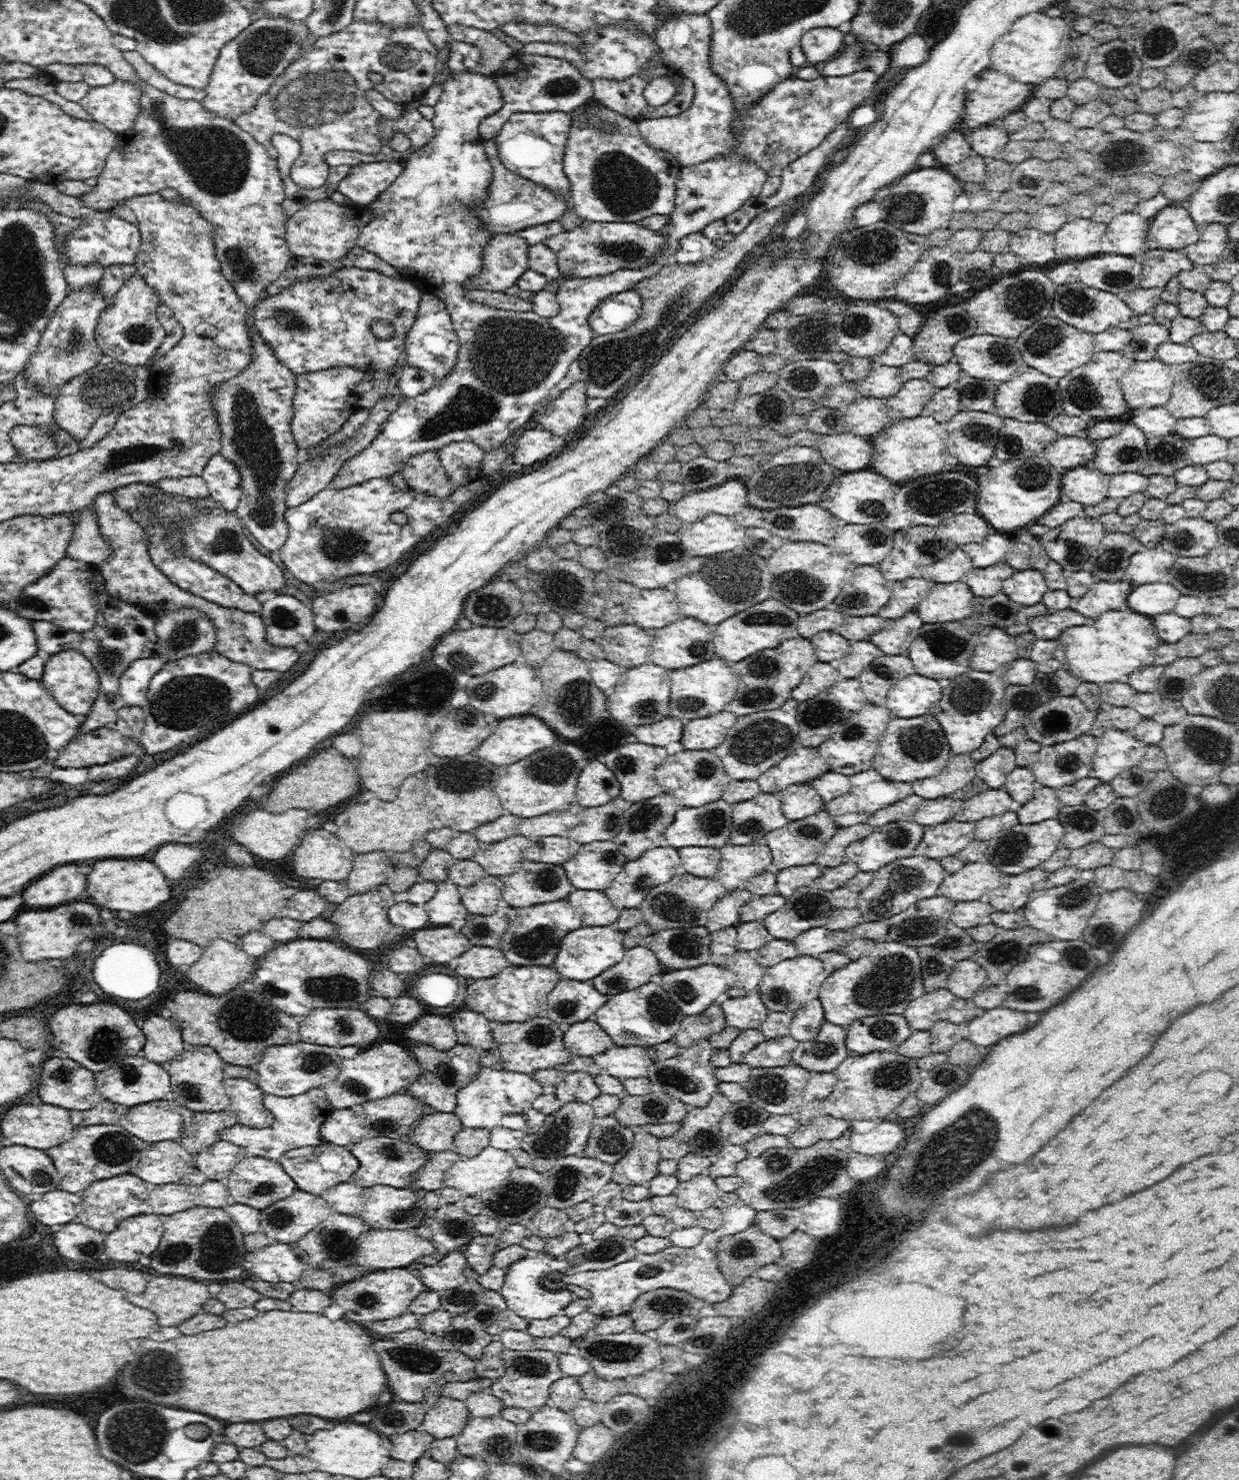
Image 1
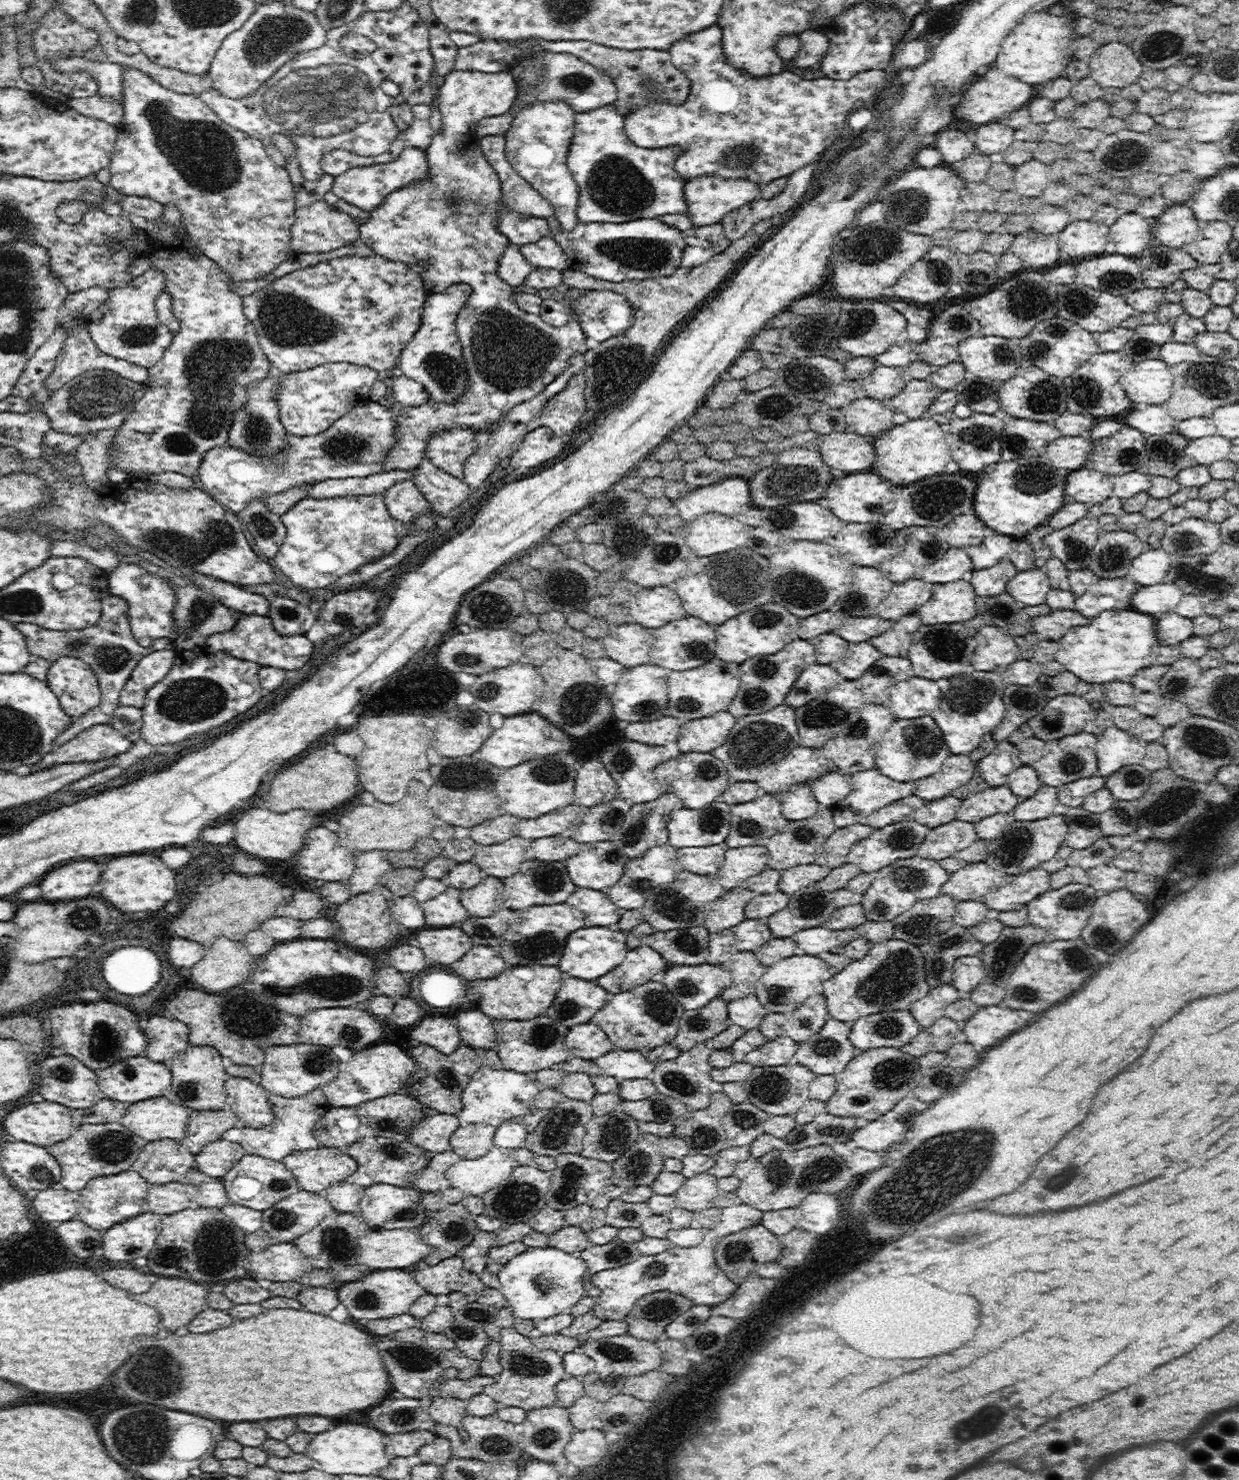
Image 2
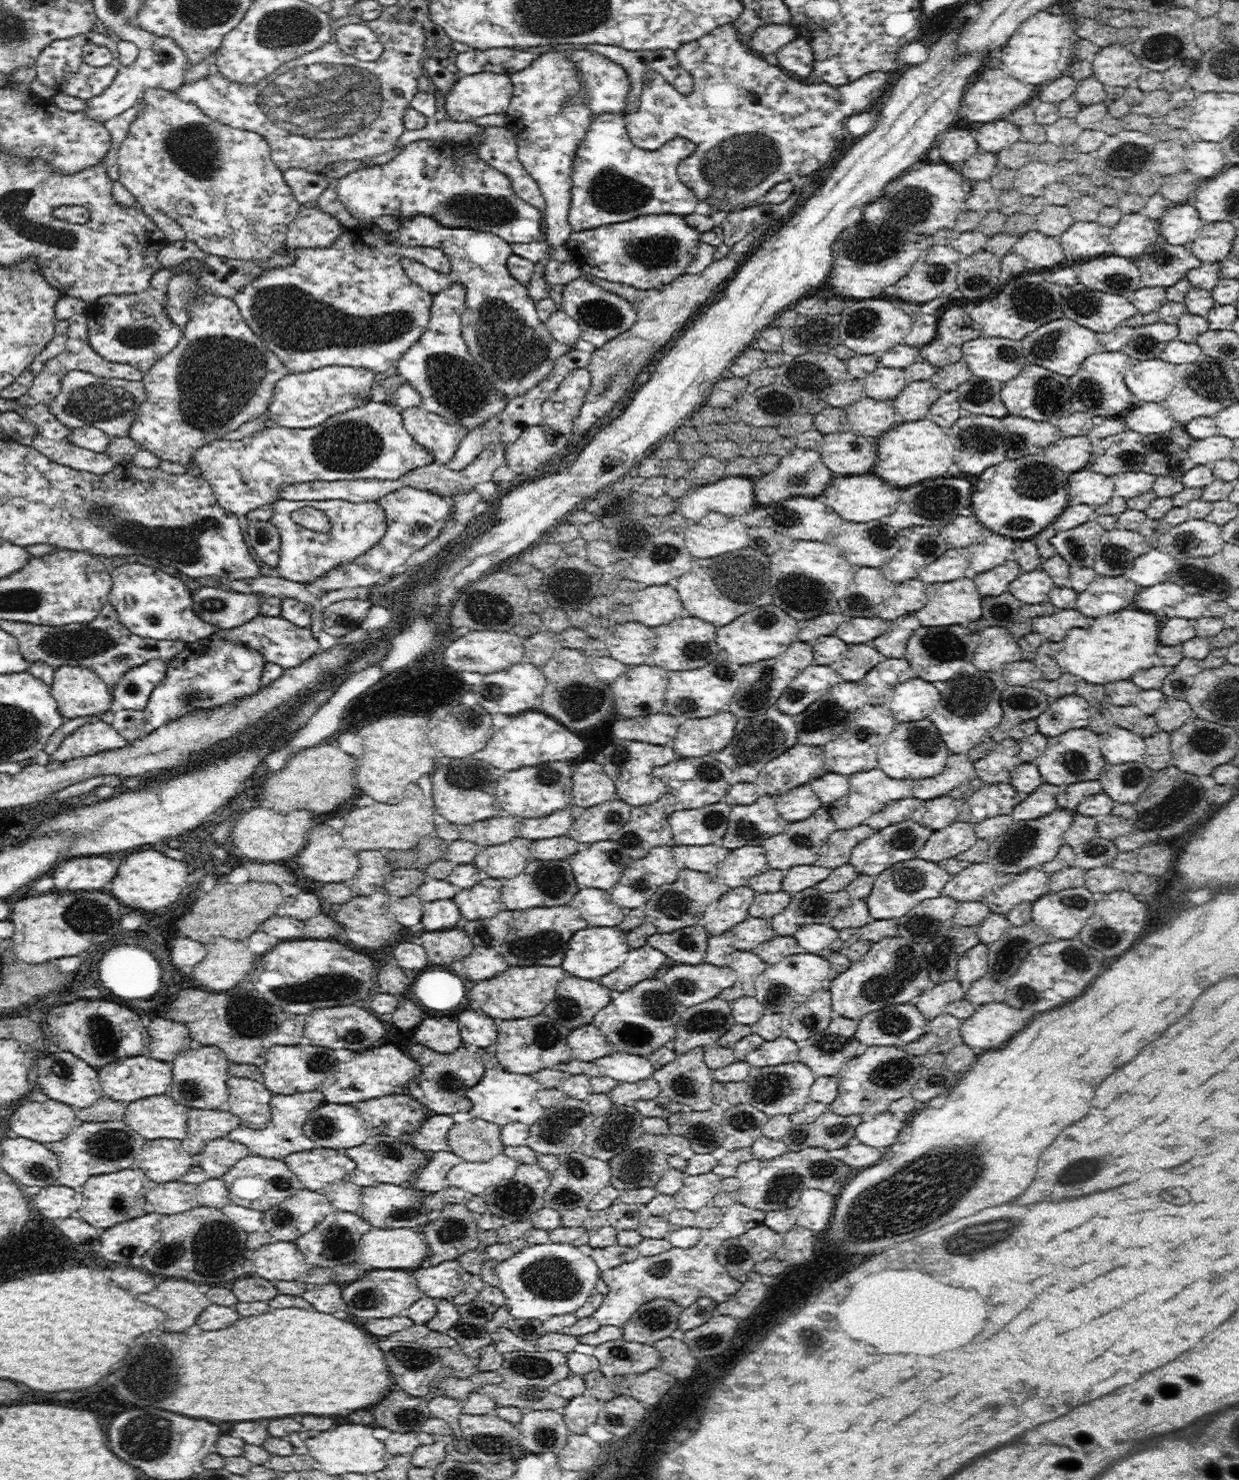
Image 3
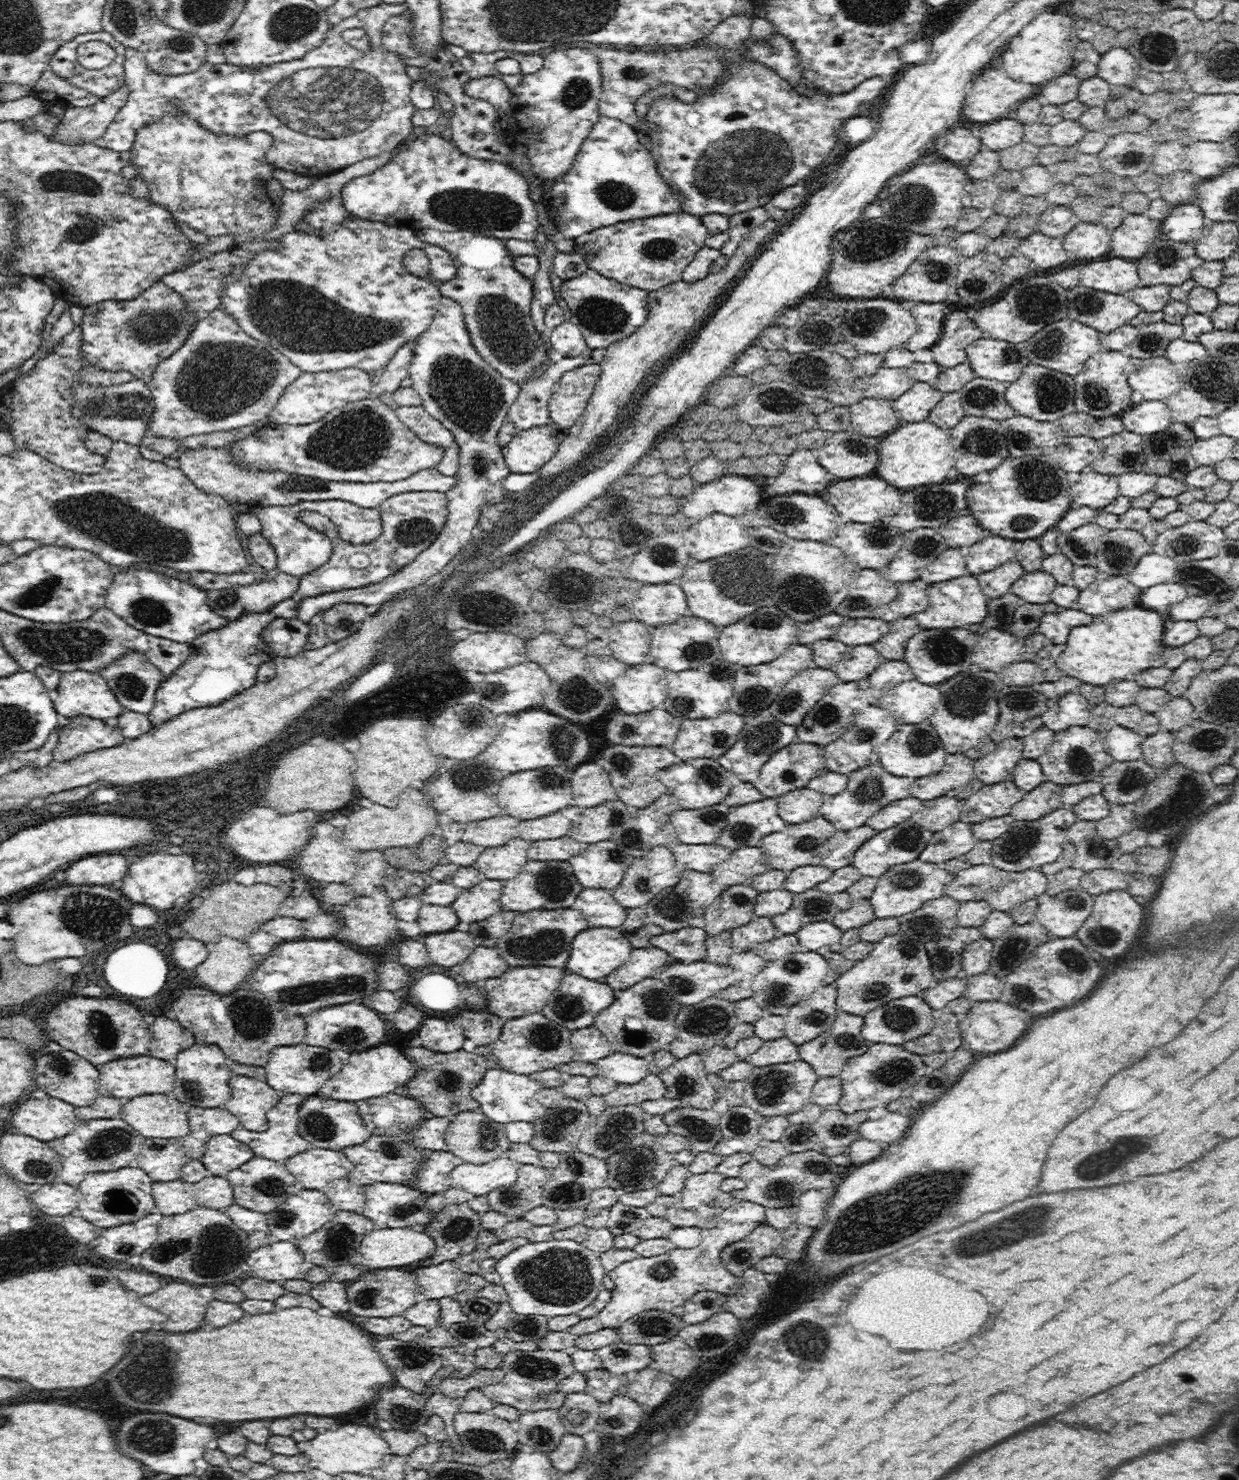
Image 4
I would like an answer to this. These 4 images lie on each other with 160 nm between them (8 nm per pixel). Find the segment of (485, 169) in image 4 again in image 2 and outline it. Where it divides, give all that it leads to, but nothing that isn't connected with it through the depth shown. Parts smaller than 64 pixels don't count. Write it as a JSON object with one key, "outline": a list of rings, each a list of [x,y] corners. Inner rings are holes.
{"outline":[[[406,147],[398,155],[396,160],[388,164],[372,164],[372,166],[360,166],[350,168],[347,172],[334,178],[331,190],[339,199],[345,200],[358,208],[372,212],[384,202],[390,192],[420,182],[429,176],[429,164],[426,153],[421,148]],[[503,206],[497,214],[499,231],[509,239],[511,244],[519,247],[538,242],[550,234],[550,226],[545,218],[522,215]]]}

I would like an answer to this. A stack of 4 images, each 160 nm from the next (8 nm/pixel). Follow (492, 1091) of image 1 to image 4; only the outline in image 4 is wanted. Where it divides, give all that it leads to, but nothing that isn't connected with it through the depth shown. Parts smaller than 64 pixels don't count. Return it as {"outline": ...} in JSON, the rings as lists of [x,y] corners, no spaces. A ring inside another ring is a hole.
{"outline":[[[490,1068],[484,1074],[482,1082],[472,1089],[471,1095],[480,1103],[478,1110],[481,1110],[490,1120],[502,1124],[516,1121],[532,1123],[546,1114],[546,1108],[538,1103],[536,1098],[540,1088],[541,1083],[530,1078],[530,1075],[507,1072],[501,1068]]]}

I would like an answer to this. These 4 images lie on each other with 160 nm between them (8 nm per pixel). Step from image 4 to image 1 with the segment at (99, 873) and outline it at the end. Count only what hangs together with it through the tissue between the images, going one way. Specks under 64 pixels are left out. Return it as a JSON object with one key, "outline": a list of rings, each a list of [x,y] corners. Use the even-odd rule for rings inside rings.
{"outline":[[[62,866],[54,872],[48,872],[36,884],[24,890],[24,902],[32,908],[38,906],[58,906],[64,898],[80,896],[86,890],[86,872],[80,872],[82,866]]]}

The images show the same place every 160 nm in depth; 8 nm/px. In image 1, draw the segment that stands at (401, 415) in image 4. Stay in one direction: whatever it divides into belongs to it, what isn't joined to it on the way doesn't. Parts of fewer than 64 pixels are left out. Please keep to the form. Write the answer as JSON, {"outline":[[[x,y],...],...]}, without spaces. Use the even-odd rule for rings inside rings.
{"outline":[[[470,441],[448,443],[439,451],[441,466],[454,487],[467,485],[480,478],[484,449]]]}

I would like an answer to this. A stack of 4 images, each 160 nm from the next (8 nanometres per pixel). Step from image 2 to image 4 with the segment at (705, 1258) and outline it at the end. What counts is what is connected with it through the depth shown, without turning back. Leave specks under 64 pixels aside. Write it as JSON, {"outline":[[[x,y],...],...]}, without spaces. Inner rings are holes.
{"outline":[[[748,1200],[738,1201],[730,1208],[724,1209],[714,1228],[703,1234],[702,1242],[694,1248],[673,1247],[667,1253],[649,1257],[636,1257],[616,1266],[607,1277],[615,1287],[611,1290],[611,1299],[598,1312],[597,1317],[604,1328],[615,1328],[626,1320],[646,1310],[663,1310],[682,1317],[685,1302],[700,1291],[716,1291],[728,1297],[732,1296],[742,1285],[743,1278],[733,1276],[720,1263],[722,1249],[742,1240],[754,1228],[766,1223],[765,1206]]]}

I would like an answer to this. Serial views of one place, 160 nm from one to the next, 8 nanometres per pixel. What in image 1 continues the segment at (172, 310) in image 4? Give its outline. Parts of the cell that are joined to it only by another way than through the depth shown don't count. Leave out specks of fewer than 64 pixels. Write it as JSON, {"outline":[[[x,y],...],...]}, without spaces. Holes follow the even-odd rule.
{"outline":[[[137,272],[134,273],[114,295],[110,308],[101,312],[97,322],[97,343],[103,354],[128,366],[144,366],[160,348],[165,337],[165,328],[157,317],[161,306],[160,297],[146,285]]]}

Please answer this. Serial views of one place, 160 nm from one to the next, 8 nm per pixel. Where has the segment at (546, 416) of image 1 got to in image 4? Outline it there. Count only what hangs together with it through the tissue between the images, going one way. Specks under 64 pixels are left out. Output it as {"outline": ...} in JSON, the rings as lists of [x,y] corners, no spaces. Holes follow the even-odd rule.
{"outline":[[[600,363],[582,365],[563,373],[548,404],[551,422],[565,430],[576,424],[592,396],[598,376]]]}

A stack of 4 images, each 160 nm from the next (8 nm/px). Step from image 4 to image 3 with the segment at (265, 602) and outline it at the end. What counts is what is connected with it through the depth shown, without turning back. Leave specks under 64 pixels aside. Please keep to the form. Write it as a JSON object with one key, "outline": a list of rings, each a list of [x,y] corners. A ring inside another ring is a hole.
{"outline":[[[199,587],[192,592],[192,609],[196,615],[219,629],[231,629],[260,614],[260,598],[256,593],[239,593],[219,587]]]}

